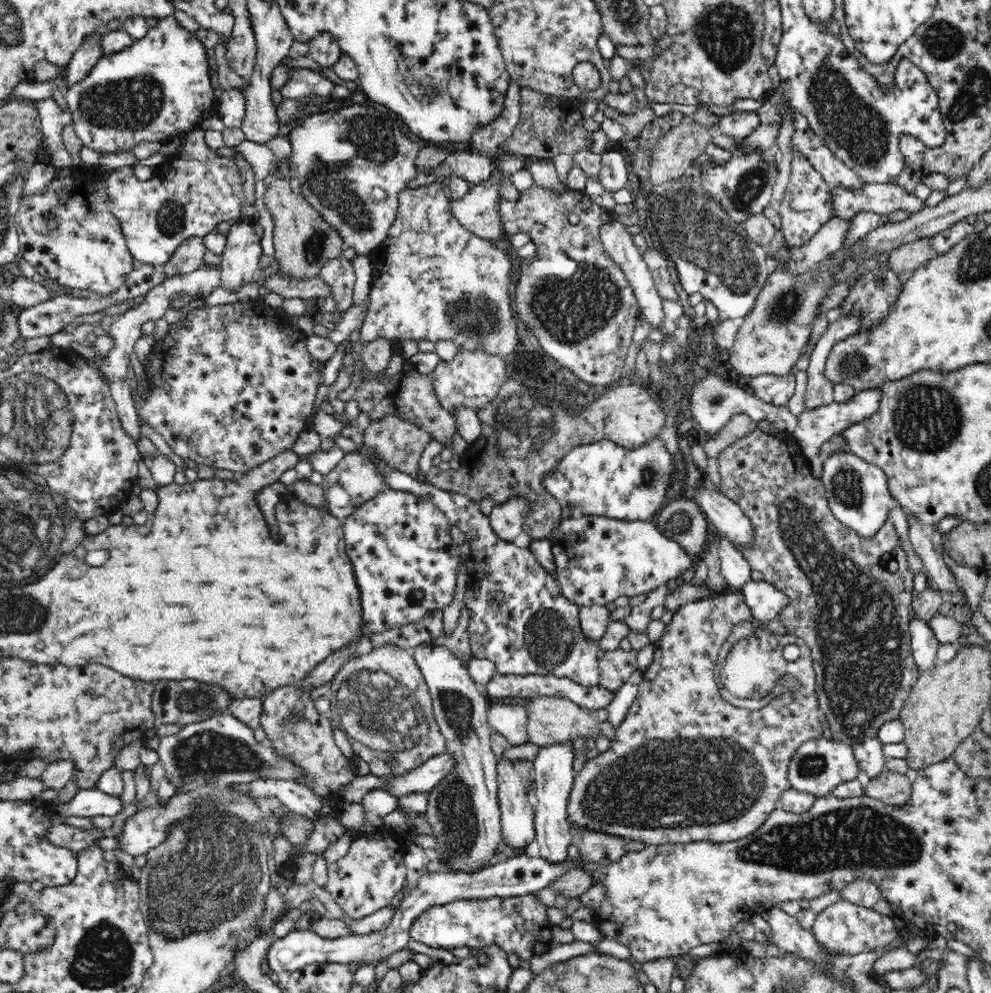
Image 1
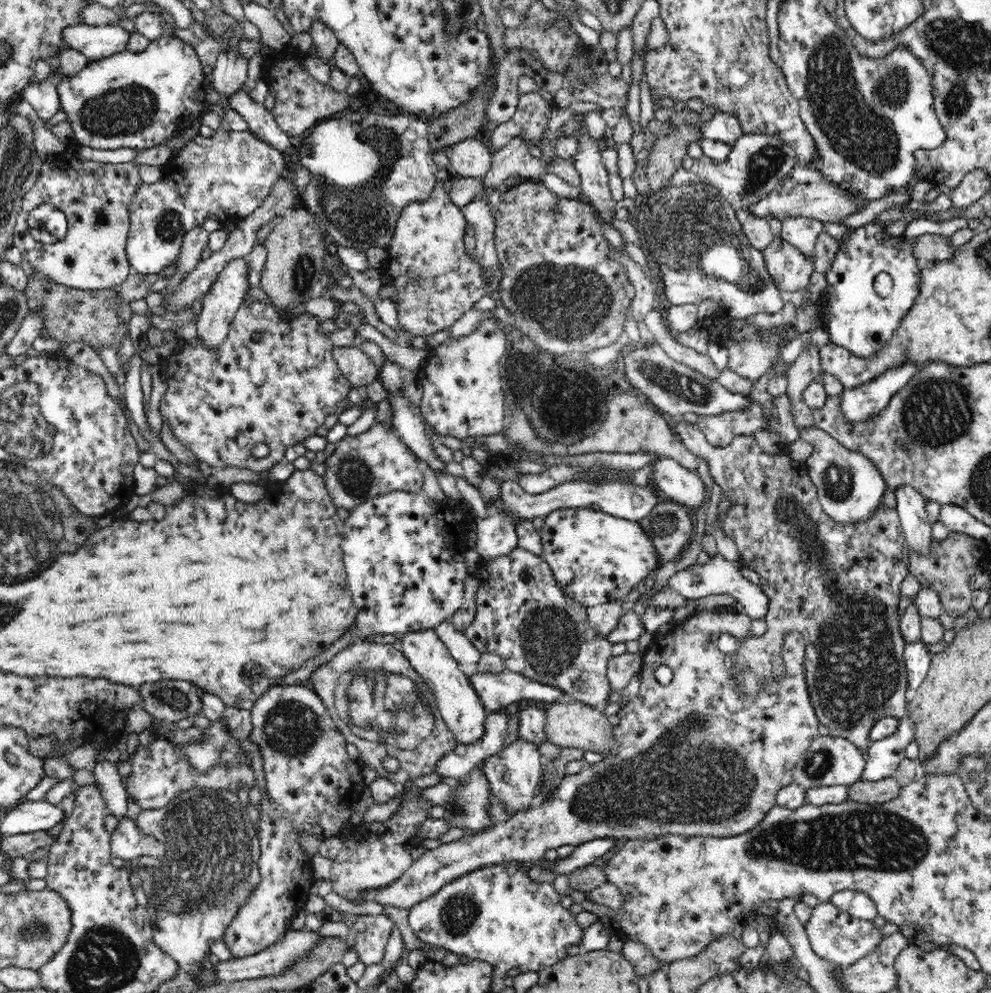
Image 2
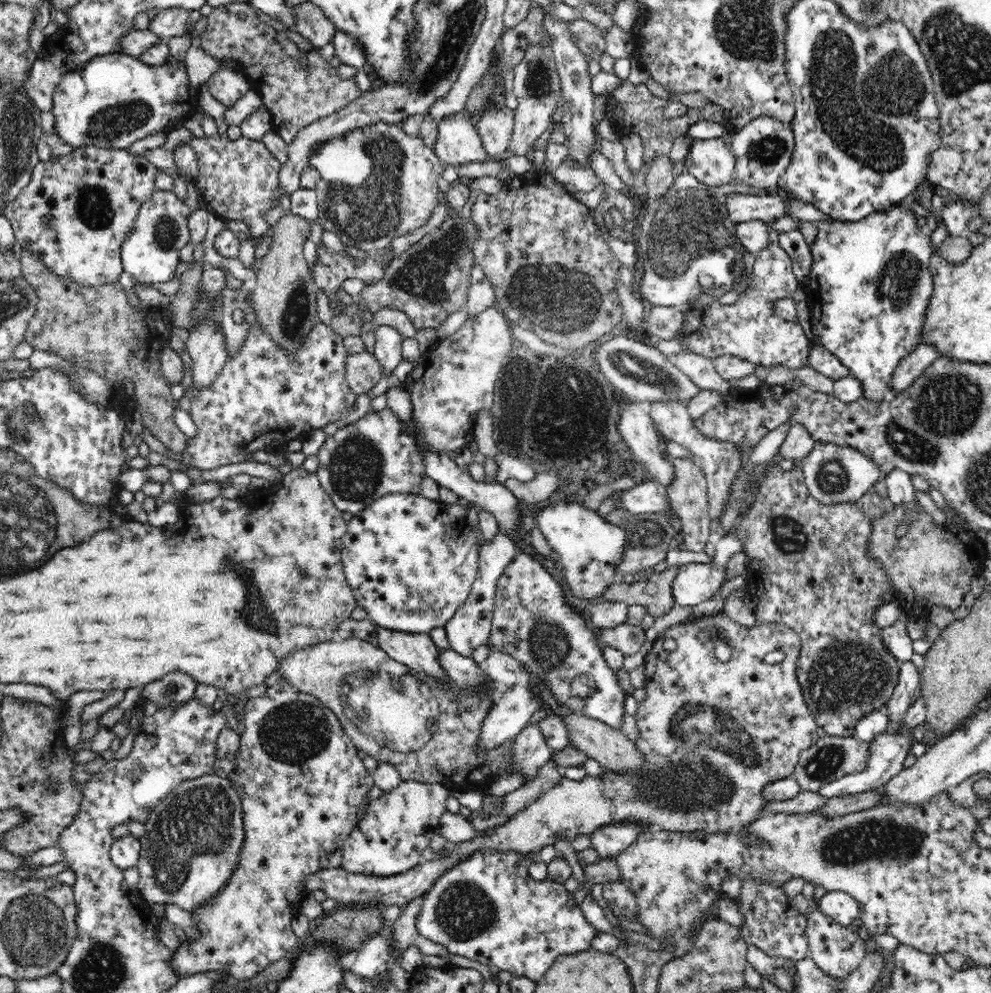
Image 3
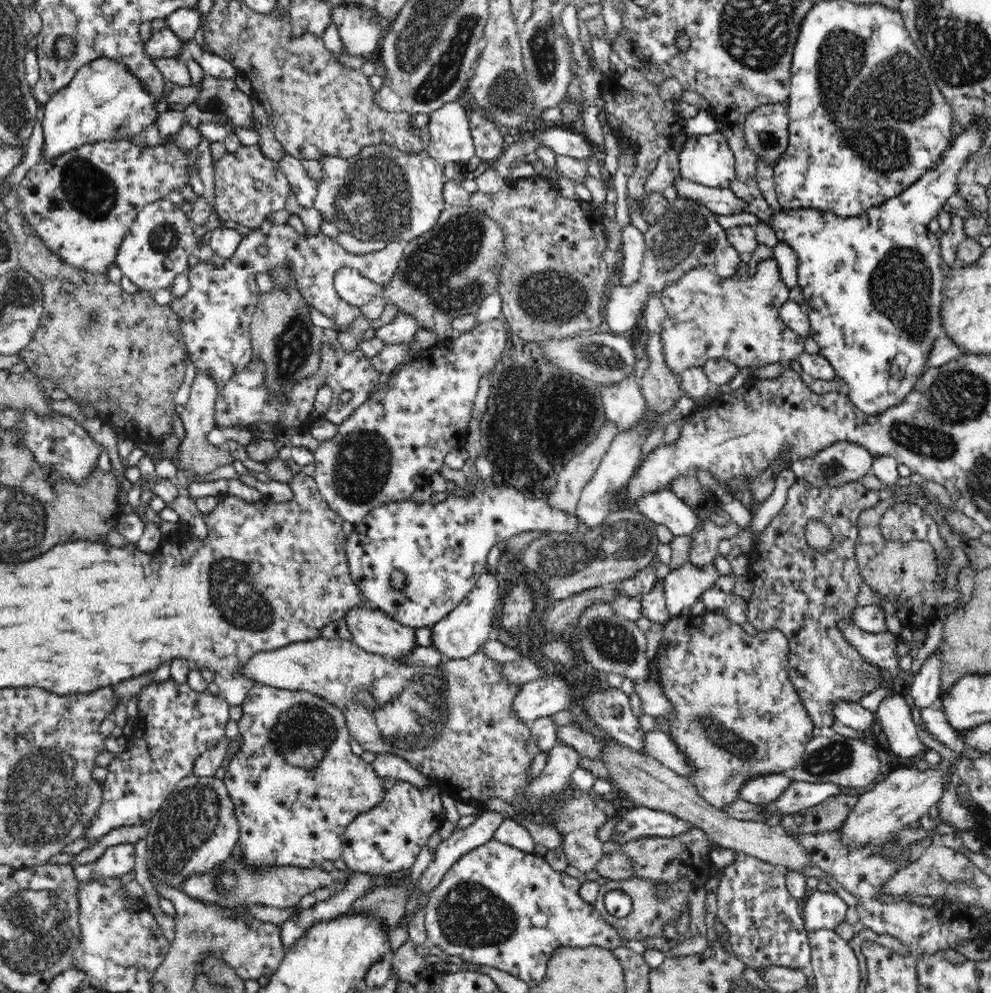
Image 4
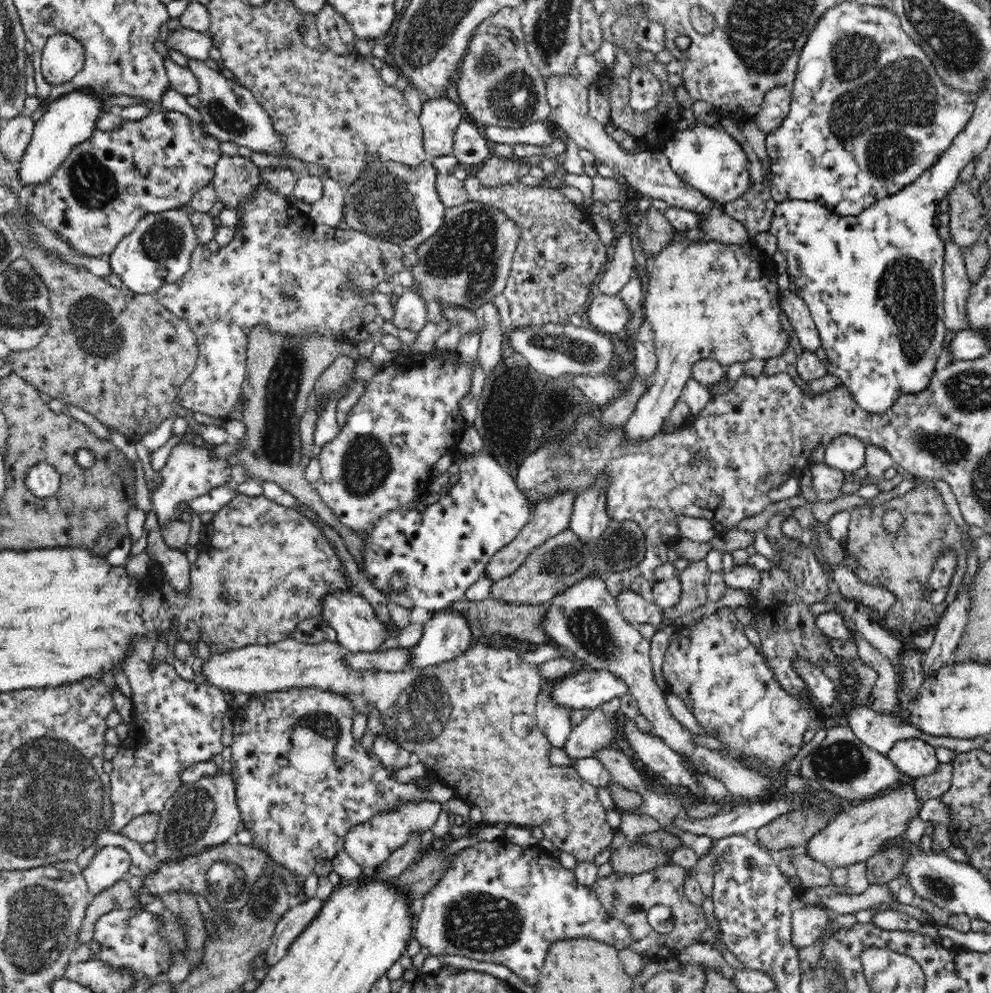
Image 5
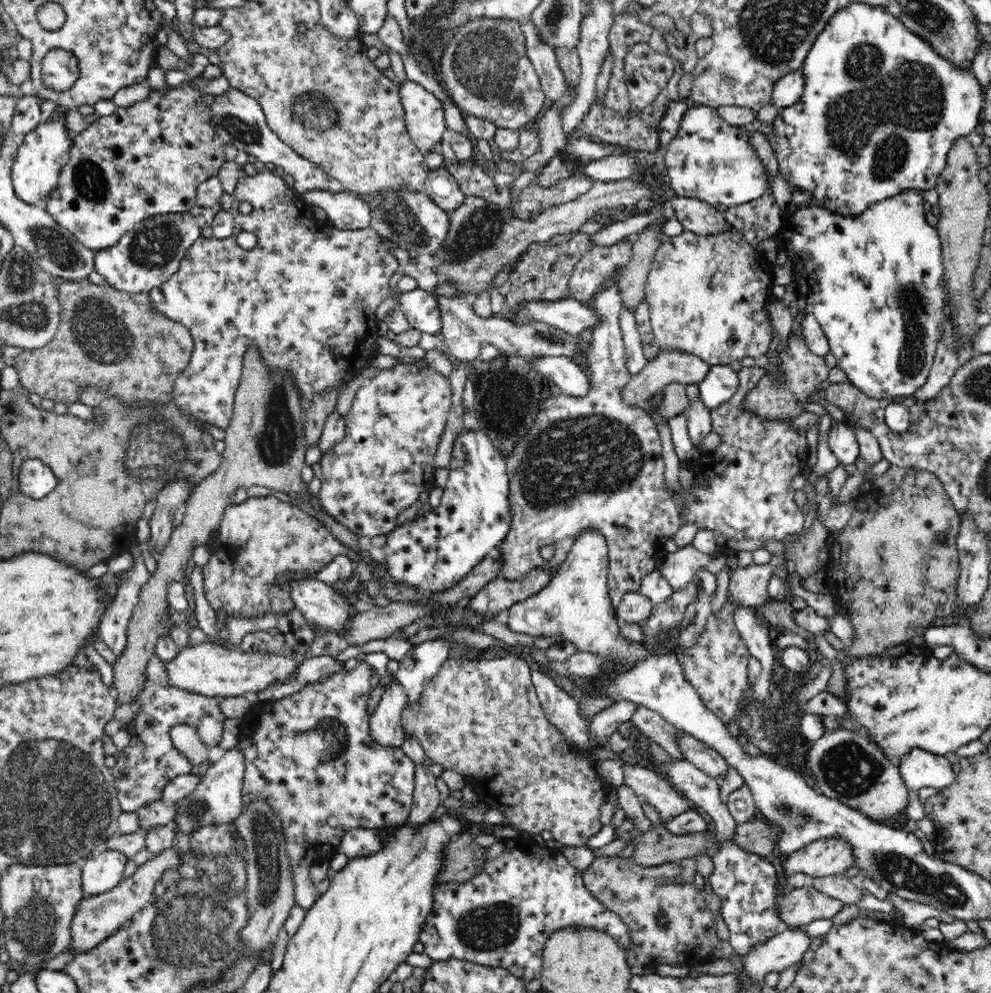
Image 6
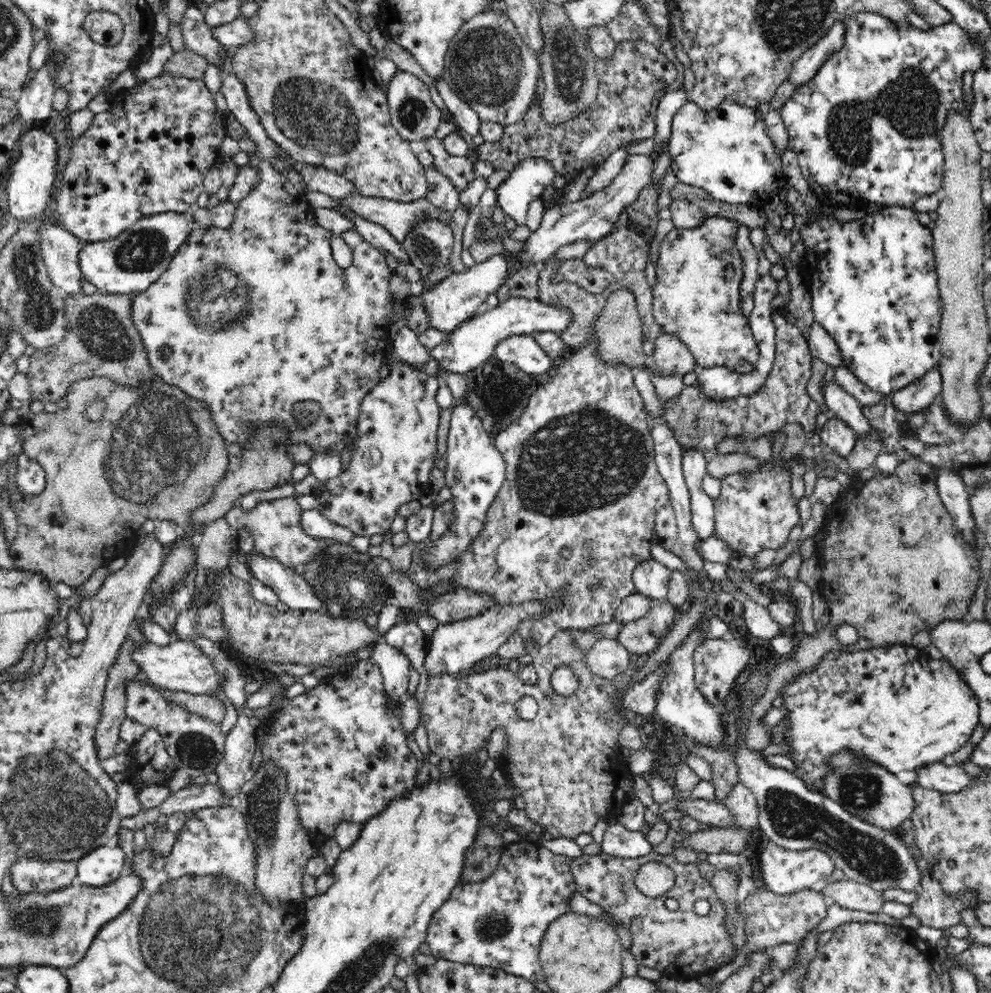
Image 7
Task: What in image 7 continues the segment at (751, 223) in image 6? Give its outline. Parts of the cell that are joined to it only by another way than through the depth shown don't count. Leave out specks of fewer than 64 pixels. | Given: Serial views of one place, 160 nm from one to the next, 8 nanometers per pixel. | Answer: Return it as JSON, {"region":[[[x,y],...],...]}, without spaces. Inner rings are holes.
{"region":[[[747,224],[739,225],[736,234],[736,247],[739,251],[742,265],[744,265],[744,282],[739,290],[739,296],[743,301],[748,294],[755,291],[758,281],[758,252],[750,241],[750,226]]]}

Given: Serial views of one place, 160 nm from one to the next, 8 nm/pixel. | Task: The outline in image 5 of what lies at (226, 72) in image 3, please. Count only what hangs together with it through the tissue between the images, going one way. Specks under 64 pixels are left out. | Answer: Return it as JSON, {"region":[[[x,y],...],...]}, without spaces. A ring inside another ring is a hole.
{"region":[[[188,59],[187,67],[200,81],[197,95],[201,105],[198,112],[201,115],[206,132],[215,136],[221,142],[233,142],[238,146],[247,146],[254,152],[264,152],[264,154],[272,154],[272,156],[289,154],[284,141],[273,129],[270,115],[258,103],[251,90],[240,86],[236,81],[232,81],[224,77],[222,73],[208,67],[205,61]]]}

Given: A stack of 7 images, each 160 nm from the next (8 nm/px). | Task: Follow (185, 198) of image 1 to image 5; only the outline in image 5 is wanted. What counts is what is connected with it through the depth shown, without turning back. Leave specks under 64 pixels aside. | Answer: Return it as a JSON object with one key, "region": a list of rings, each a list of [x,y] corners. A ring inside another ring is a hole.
{"region":[[[222,155],[215,166],[215,175],[212,180],[212,185],[217,189],[219,200],[224,203],[225,208],[240,211],[242,204],[249,199],[249,196],[260,186],[266,183],[262,182],[260,176],[262,169],[254,162],[243,156],[226,156]],[[175,208],[158,215],[148,215],[109,254],[110,267],[126,289],[136,294],[154,293],[162,286],[177,282],[188,272],[192,252],[199,243],[185,209]]]}

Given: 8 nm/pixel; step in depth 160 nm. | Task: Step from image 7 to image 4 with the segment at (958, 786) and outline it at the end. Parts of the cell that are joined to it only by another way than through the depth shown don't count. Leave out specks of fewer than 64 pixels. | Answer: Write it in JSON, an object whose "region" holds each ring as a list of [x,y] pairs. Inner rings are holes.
{"region":[[[902,693],[886,697],[878,706],[877,721],[882,723],[882,729],[889,740],[889,752],[894,756],[906,757],[914,761],[929,750],[918,737],[916,726],[913,722],[911,708],[906,703]]]}

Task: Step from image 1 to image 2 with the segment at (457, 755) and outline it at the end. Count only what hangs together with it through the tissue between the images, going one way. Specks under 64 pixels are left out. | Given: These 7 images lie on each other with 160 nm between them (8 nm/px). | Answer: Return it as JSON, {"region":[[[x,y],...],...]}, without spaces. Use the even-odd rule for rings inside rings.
{"region":[[[434,629],[404,633],[399,637],[401,639],[396,643],[409,660],[411,668],[418,671],[423,682],[426,682],[427,688],[434,694],[439,714],[451,733],[454,733],[458,745],[468,746],[478,742],[486,730],[488,711],[470,683],[468,669],[460,666],[450,655]],[[486,760],[472,768],[464,780],[455,782],[454,794],[442,804],[445,808],[443,819],[453,828],[464,829],[464,835],[482,832],[498,821],[486,812],[491,790],[489,782],[484,778],[484,762]]]}

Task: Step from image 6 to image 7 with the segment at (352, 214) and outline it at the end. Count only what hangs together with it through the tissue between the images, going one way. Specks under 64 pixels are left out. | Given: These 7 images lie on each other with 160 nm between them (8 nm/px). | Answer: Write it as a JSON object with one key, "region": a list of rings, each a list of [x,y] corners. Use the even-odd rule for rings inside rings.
{"region":[[[357,193],[348,198],[344,198],[342,201],[339,199],[336,200],[339,202],[337,212],[341,214],[354,214],[359,218],[364,218],[367,222],[382,225],[383,228],[396,239],[396,242],[400,244],[402,244],[407,238],[407,235],[412,232],[414,226],[418,225],[421,221],[436,219],[440,221],[440,223],[444,223],[444,225],[448,225],[451,222],[452,214],[441,210],[441,208],[434,207],[426,198],[414,200],[414,202],[400,203],[385,198],[365,197]]]}

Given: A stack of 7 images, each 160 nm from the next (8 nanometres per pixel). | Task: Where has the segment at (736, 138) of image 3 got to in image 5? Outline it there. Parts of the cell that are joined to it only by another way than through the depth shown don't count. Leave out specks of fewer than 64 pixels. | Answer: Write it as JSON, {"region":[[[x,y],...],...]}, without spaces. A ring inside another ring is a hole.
{"region":[[[791,84],[774,87],[765,94],[760,110],[751,119],[768,136],[786,118],[790,102],[792,102]]]}

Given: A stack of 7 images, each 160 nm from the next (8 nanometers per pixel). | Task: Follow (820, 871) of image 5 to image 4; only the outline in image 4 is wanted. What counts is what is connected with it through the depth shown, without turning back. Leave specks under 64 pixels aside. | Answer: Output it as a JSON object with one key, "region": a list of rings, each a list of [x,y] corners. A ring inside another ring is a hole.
{"region":[[[600,742],[603,744],[602,762],[606,765],[608,774],[614,780],[615,786],[618,786],[620,794],[630,798],[635,806],[673,814],[701,829],[716,846],[743,852],[780,868],[804,870],[804,868],[813,867],[810,855],[802,845],[796,843],[794,836],[786,835],[778,828],[763,822],[740,821],[728,817],[722,809],[702,798],[689,779],[676,774],[656,758],[648,754],[642,755],[628,747],[624,748],[618,742]]]}

